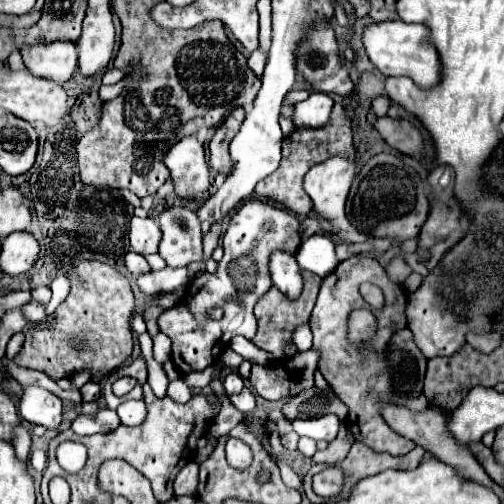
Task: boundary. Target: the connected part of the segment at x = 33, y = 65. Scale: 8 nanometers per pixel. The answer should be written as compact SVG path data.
M51 41L21 47L25 67L45 79L65 83L77 71L77 45L73 41Z

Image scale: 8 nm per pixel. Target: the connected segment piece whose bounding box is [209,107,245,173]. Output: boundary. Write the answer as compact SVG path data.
M237 107L225 121L223 125L215 131L211 143L209 143L209 163L213 169L221 173L229 173L231 169L231 157L229 157L229 143L237 135L241 123L245 119L245 111Z

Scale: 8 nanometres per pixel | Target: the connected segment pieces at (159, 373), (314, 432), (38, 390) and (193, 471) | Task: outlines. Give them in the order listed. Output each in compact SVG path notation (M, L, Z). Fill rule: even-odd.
M149 357L147 359L147 367L149 367L147 383L151 385L151 389L153 389L153 393L157 397L165 397L165 391L167 391L167 385L169 385L169 377L167 377L167 373L163 369L163 363L159 363L153 357Z
M325 414L319 419L316 418L297 418L293 423L293 431L301 437L311 437L315 441L333 441L339 433L341 421L336 415Z
M27 385L21 393L19 413L33 425L57 429L61 423L61 399L39 385Z
M189 461L177 475L175 479L175 497L181 495L195 495L199 483L199 465L195 461Z

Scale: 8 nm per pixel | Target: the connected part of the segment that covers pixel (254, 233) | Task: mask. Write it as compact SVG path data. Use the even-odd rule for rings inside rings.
M257 197L247 199L231 217L221 245L225 255L213 277L195 277L187 287L187 297L175 307L163 311L157 321L159 329L173 341L171 361L181 373L201 371L213 365L235 335L253 339L257 329L253 305L271 289L269 257L275 251L297 253L301 245L299 219L295 213L287 213L281 205L267 203ZM209 307L221 307L225 311L223 321L211 321L205 315Z

